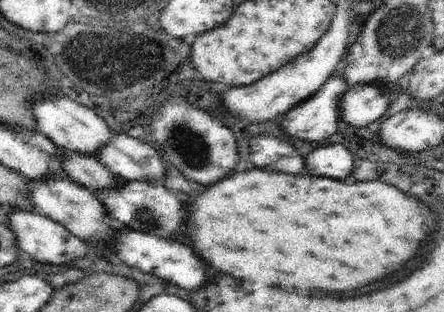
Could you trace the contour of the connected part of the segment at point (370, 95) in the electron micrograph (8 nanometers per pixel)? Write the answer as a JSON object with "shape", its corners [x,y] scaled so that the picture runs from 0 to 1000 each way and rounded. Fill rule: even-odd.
{"shape":[[[804,269],[786,279],[761,330],[766,388],[806,410],[849,388],[867,362],[878,304],[894,295],[894,282],[856,282],[847,272]]]}

